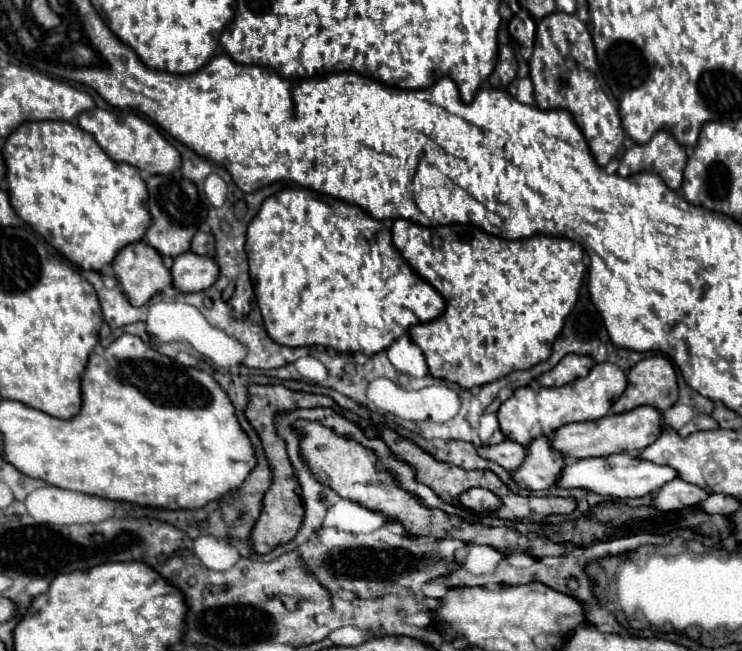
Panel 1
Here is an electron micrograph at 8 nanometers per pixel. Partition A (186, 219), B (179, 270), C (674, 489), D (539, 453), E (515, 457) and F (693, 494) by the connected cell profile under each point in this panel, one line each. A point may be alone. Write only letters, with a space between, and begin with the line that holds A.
A
B
C F
D
E

